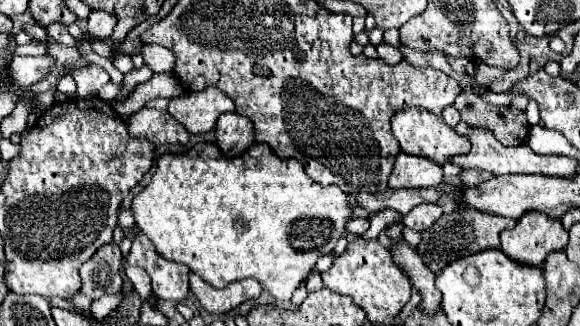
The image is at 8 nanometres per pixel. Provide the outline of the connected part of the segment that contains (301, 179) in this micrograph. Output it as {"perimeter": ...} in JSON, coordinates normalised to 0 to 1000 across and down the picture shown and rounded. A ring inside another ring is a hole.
{"perimeter":[[[343,436],[312,472],[281,472],[260,558],[229,607],[226,644],[236,699],[267,748],[274,785],[319,810],[367,883],[419,853],[440,853],[481,926],[498,926],[522,853],[529,853],[553,779],[553,748],[591,718],[605,656],[598,595],[581,571],[553,571],[536,552],[516,491],[481,485],[460,442],[436,442],[419,472],[391,485],[371,442]]]}

